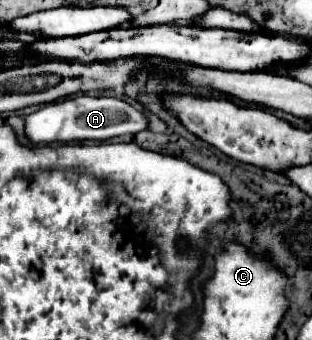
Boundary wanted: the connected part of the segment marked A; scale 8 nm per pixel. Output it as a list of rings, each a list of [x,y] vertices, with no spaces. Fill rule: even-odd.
[[[89,95],[67,97],[61,103],[51,103],[31,115],[25,115],[23,123],[25,123],[25,137],[31,141],[31,145],[39,145],[39,143],[51,145],[55,141],[59,143],[107,141],[111,137],[139,133],[147,129],[147,119],[125,101],[113,97],[89,97]]]

